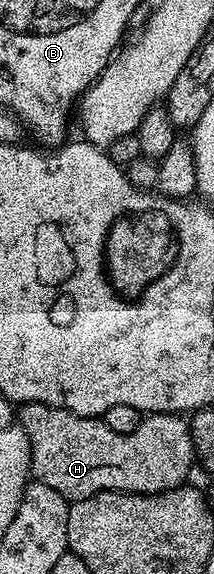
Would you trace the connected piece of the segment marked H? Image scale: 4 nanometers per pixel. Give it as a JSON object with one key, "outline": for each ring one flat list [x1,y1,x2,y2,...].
{"outline":[[47,404,21,405,17,409,16,415,18,421,22,423,24,434,28,434,28,442,30,443,30,470,33,479,44,486,52,486,52,490,56,490,56,494,60,494,68,502,95,496,97,492,139,492,140,494,148,494,149,492,167,492,173,488,181,488,187,483,186,475,189,474,190,467,193,469,196,464,189,423,178,414,160,412,147,415,143,419,142,424,136,430,132,430,132,434,116,434,116,430,109,428,105,419,93,416,81,416,75,412,69,412,63,408,48,406]]}

